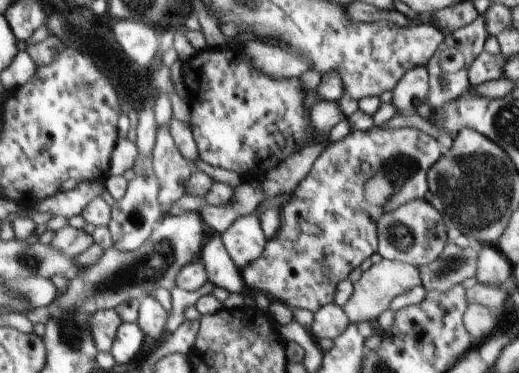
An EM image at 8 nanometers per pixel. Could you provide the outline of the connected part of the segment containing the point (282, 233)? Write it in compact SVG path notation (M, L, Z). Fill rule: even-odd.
M373 127L367 131L351 130L344 138L329 143L325 150L320 153L320 156L315 160L309 173L299 182L299 185L292 191L289 201L283 203L280 206L280 226L274 233L271 239L266 241L262 256L255 261L252 261L247 267L241 270L241 275L244 284L255 291L261 291L267 294L271 299L278 300L285 303L289 308L299 307L299 309L309 309L315 313L320 307L327 304L333 304L333 297L335 297L335 291L337 291L337 285L343 279L349 278L349 274L353 269L359 267L367 257L371 257L373 253L378 251L378 221L377 215L363 215L363 208L365 208L365 202L373 203L373 205L379 205L383 207L383 211L386 213L395 211L399 206L412 202L413 200L425 200L425 194L428 190L428 171L432 168L432 165L441 157L443 152L441 144L426 133L423 133L417 128L377 128Z

